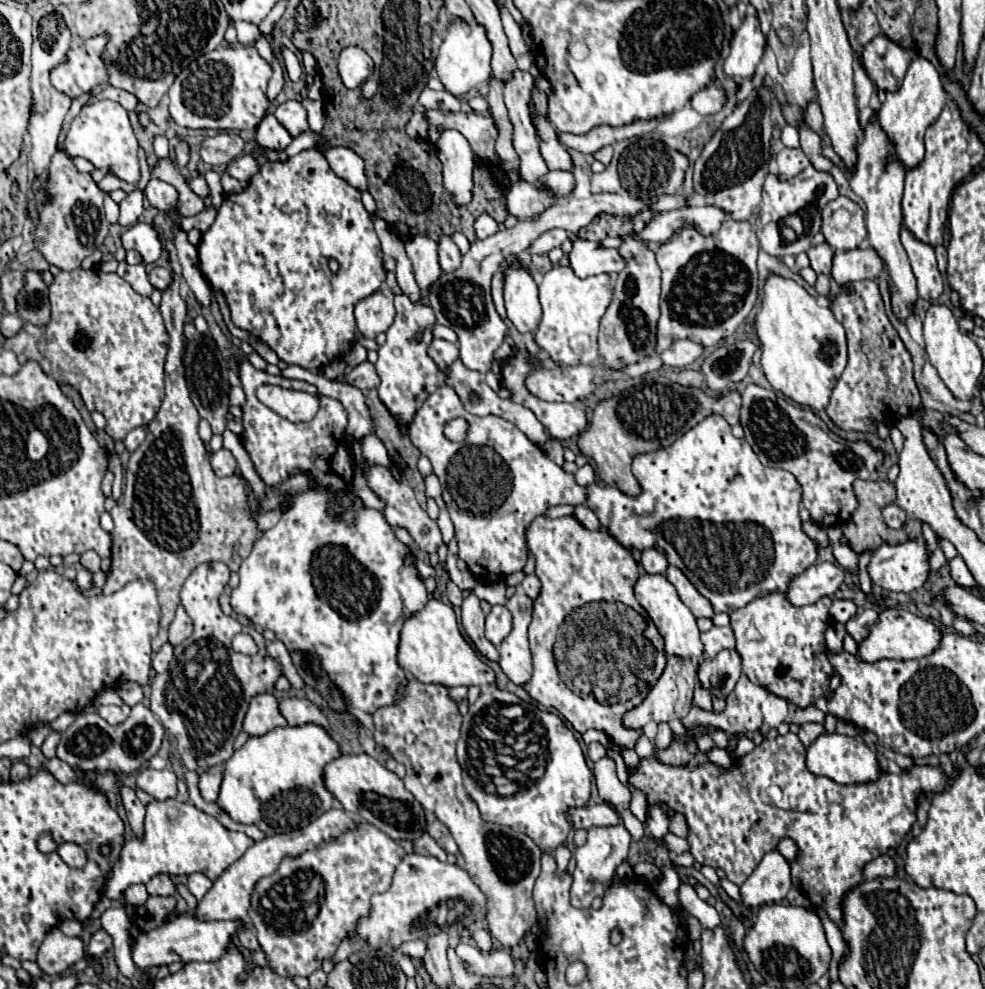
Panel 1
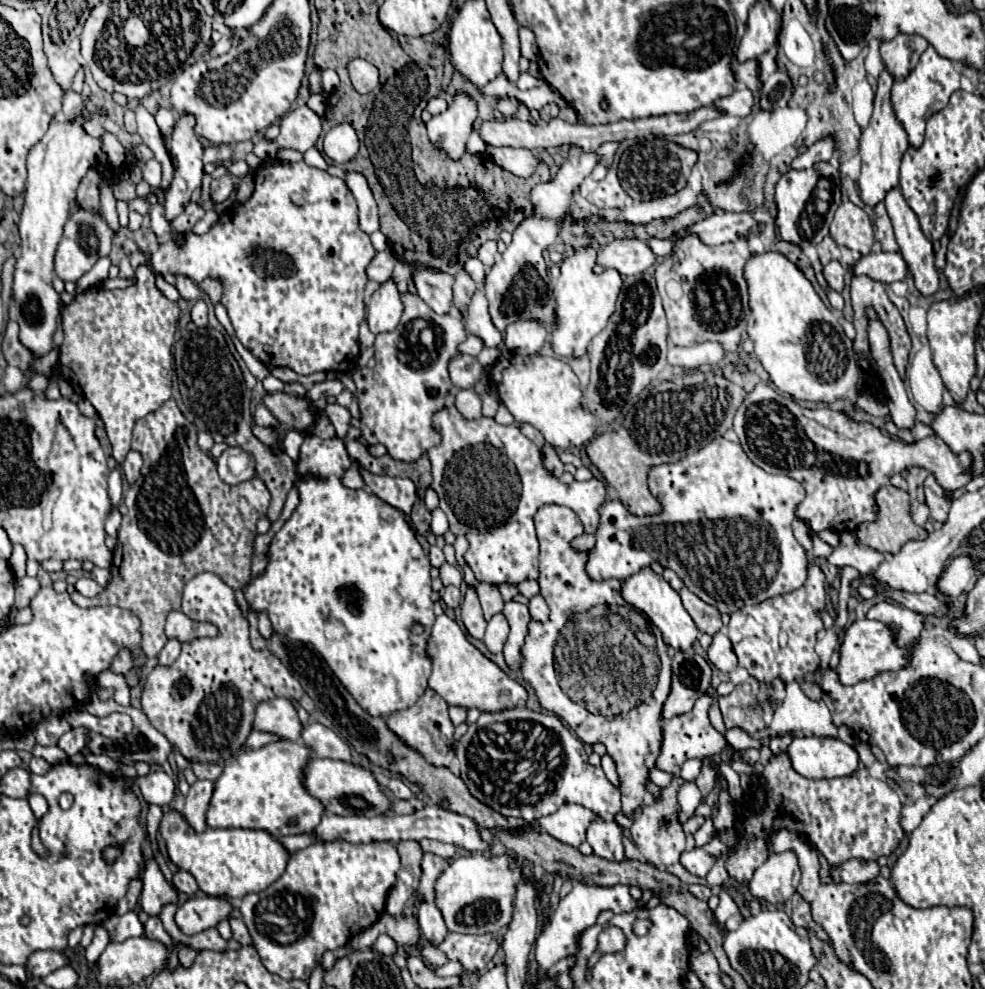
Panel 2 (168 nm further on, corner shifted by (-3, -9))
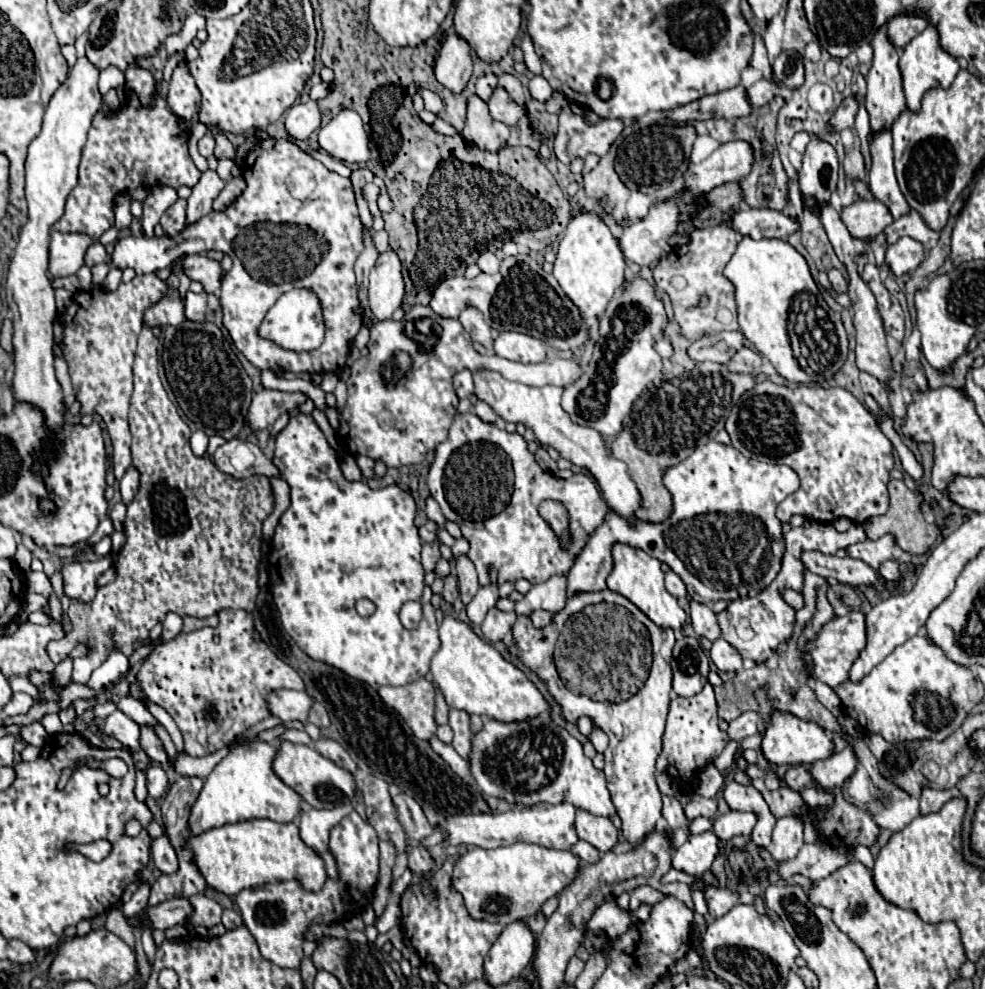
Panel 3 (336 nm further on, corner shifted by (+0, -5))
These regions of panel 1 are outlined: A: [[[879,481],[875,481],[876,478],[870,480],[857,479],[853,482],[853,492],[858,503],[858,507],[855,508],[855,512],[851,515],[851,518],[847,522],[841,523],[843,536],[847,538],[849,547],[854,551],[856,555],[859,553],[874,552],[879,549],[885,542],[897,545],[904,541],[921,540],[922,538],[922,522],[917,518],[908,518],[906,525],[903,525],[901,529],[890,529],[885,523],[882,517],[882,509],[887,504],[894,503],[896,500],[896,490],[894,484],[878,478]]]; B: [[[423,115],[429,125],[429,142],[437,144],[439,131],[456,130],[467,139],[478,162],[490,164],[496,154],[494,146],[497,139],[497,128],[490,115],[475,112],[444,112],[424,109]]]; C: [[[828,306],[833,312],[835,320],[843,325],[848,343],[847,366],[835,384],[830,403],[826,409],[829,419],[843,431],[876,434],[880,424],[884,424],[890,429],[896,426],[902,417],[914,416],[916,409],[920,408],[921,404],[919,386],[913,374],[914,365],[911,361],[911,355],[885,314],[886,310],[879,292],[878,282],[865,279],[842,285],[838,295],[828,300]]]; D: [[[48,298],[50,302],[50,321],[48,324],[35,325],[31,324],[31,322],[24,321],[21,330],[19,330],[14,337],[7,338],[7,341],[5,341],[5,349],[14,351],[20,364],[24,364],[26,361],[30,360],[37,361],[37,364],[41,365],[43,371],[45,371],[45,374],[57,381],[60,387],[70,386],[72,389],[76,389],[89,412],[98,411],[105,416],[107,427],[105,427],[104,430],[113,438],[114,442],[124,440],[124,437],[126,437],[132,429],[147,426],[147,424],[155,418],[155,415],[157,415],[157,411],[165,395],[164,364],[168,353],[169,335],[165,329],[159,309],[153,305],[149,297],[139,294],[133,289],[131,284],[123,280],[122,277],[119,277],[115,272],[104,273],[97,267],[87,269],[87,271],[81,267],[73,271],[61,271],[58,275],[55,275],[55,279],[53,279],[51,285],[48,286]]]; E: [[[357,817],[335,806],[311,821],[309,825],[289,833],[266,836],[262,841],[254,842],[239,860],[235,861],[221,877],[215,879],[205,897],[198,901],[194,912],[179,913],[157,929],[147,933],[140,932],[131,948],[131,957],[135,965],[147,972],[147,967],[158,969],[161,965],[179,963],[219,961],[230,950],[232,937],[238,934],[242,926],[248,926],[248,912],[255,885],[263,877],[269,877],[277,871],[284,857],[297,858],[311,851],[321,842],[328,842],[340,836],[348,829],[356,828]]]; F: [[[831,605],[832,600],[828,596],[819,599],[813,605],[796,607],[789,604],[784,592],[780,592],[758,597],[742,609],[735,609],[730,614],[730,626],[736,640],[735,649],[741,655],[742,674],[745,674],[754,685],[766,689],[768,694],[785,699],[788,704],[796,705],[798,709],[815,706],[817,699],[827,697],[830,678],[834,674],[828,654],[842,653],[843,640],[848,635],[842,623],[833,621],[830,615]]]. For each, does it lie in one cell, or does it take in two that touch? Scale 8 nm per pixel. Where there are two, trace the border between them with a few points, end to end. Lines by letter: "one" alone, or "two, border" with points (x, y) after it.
A: one
B: one
C: one
D: one
E: two, border (192, 913), (199, 919), (238, 918), (246, 921)
F: two, border (834, 623), (824, 631), (824, 639), (829, 652)

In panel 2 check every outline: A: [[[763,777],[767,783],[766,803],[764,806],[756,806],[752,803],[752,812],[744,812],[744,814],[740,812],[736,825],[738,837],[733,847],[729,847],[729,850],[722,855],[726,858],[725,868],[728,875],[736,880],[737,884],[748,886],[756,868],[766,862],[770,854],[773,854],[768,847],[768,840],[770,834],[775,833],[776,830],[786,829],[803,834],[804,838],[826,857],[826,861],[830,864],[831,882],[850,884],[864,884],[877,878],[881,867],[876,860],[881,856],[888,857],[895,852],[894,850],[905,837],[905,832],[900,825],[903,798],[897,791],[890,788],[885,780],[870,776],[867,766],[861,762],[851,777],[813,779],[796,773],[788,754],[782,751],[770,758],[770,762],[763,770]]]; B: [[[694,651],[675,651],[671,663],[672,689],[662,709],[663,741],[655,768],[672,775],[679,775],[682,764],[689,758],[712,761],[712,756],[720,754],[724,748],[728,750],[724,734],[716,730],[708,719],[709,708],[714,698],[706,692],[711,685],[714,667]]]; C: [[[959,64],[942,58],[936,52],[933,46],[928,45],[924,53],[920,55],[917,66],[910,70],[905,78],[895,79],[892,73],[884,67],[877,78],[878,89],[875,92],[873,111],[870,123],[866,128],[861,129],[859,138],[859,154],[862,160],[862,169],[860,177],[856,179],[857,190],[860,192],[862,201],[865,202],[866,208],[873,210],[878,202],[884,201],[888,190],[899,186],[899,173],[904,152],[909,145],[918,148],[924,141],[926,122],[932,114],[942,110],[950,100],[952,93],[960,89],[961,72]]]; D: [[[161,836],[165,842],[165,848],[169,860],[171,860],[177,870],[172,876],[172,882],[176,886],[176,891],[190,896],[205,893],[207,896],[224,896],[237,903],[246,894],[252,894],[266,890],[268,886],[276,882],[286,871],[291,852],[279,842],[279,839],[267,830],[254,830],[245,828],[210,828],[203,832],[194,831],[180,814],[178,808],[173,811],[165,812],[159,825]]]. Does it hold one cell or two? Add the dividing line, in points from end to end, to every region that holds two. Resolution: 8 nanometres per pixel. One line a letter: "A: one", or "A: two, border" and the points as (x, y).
A: two, border (875, 861), (851, 858), (830, 867)
B: two, border (705, 693), (685, 713), (679, 713), (663, 719)
C: two, border (895, 79), (890, 89), (892, 109), (907, 134), (909, 144)
D: two, border (178, 869), (185, 869), (193, 877), (200, 893)

